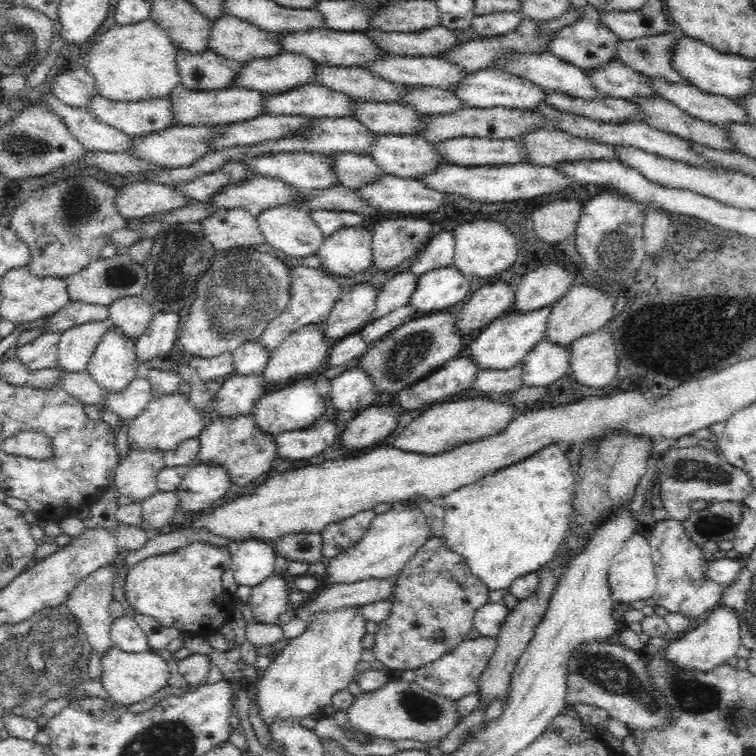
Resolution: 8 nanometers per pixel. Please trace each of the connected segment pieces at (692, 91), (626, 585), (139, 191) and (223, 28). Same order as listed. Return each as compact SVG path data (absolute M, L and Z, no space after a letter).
M651 79L655 85L656 91L660 93L660 97L674 103L684 112L692 115L707 123L718 125L719 127L726 124L754 124L754 119L748 117L748 111L744 110L742 105L738 105L736 101L727 96L713 95L701 92L698 88L686 84L670 84L660 79Z
M634 534L614 557L607 578L616 601L627 603L652 597L657 579L648 539Z
M134 180L119 188L118 209L128 219L178 210L194 202L178 187L156 181Z
M230 15L212 25L208 41L216 54L245 64L284 53L273 34Z

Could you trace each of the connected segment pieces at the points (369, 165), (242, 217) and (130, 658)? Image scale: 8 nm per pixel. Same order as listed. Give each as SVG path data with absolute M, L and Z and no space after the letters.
M336 153L334 163L336 163L340 184L357 191L364 186L376 184L382 176L386 176L386 170L374 161L372 155Z
M242 207L216 210L201 224L218 252L266 243L258 217Z
M114 644L101 656L101 670L104 689L112 699L124 706L150 698L155 692L167 686L169 679L169 663L159 655L151 651L130 654Z

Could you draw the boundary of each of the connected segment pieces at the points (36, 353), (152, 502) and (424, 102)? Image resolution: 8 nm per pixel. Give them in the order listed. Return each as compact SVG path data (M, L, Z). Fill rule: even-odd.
M48 332L39 335L34 340L18 347L15 359L23 364L26 370L36 372L38 370L49 369L57 366L57 348L63 332Z
M159 491L154 497L142 503L142 522L137 529L151 535L164 531L172 516L178 512L176 493Z
M409 88L409 93L400 103L412 103L420 113L452 114L460 108L465 108L464 101L454 95L454 91L427 88Z

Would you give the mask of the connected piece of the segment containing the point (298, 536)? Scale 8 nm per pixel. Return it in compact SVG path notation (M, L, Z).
M294 531L272 540L277 556L308 565L322 558L322 532Z

